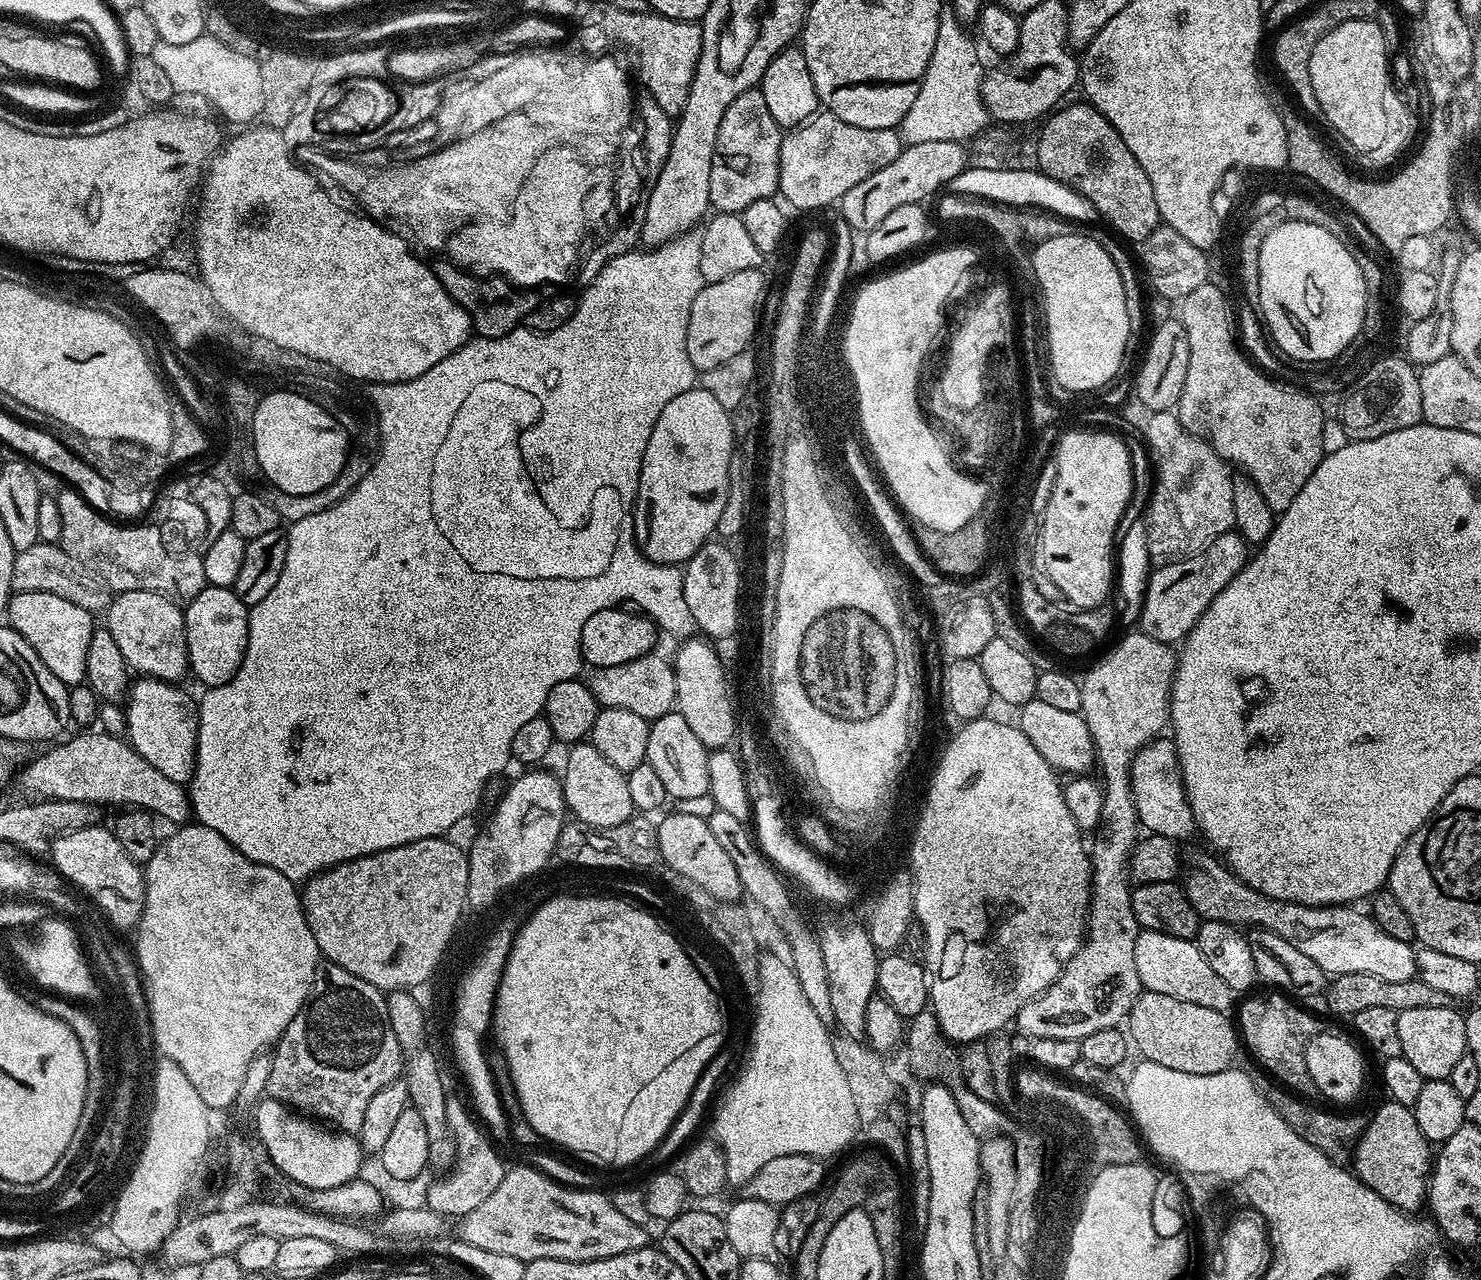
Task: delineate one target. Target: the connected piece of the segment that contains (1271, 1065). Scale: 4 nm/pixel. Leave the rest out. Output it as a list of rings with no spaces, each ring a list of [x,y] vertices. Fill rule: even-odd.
[[[1276,990],[1269,992],[1269,996],[1249,995],[1249,1000],[1240,1008],[1238,1032],[1243,1047],[1252,1051],[1253,1058],[1277,1080],[1273,1080],[1277,1085],[1301,1098],[1308,1098],[1316,1092],[1316,1087],[1310,1078],[1310,1070],[1306,1070],[1306,1046],[1312,1036],[1322,1031],[1322,1024],[1306,1009],[1299,1008],[1295,999]]]

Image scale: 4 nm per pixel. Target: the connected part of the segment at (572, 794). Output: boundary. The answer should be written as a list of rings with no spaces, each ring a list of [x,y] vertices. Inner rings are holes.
[[[581,742],[567,749],[568,757],[564,760],[564,802],[569,813],[572,812],[581,824],[595,828],[609,828],[625,824],[632,819],[634,809],[630,802],[630,786],[626,773],[618,770],[611,762],[606,762],[602,754],[591,742]]]

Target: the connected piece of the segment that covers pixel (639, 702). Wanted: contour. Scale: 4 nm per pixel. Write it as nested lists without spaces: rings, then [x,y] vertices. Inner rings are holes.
[[[649,654],[642,658],[634,658],[634,662],[629,664],[623,664],[622,666],[606,666],[605,668],[592,668],[590,674],[592,677],[587,677],[586,683],[589,690],[594,694],[594,698],[600,703],[601,708],[621,708],[622,710],[631,710],[633,714],[642,714],[642,718],[654,721],[658,718],[662,718],[668,712],[673,711],[676,702],[676,669],[671,659],[663,660],[662,657],[656,656],[657,654]]]

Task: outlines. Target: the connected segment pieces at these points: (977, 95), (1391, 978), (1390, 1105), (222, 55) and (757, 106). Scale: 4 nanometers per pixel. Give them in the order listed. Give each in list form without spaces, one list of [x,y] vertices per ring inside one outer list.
[[[951,2],[941,3],[934,51],[920,80],[918,97],[900,123],[901,139],[907,145],[940,141],[965,143],[989,127],[988,108],[981,98],[984,65],[973,40],[965,32]]]
[[[1192,852],[1186,856],[1186,864],[1192,869],[1182,876],[1182,887],[1190,906],[1200,915],[1201,921],[1217,920],[1234,924],[1244,930],[1270,930],[1270,934],[1278,934],[1278,938],[1286,938],[1290,946],[1295,946],[1302,954],[1307,954],[1313,962],[1322,966],[1325,974],[1341,976],[1342,974],[1374,974],[1374,978],[1386,978],[1386,982],[1406,982],[1416,976],[1416,948],[1406,942],[1398,942],[1398,938],[1390,938],[1378,922],[1372,920],[1367,911],[1359,912],[1359,907],[1346,904],[1330,906],[1306,906],[1298,902],[1286,902],[1278,898],[1270,898],[1249,884],[1243,884],[1231,868],[1225,866],[1215,855],[1207,856],[1204,852]]]
[[[1389,1099],[1372,1117],[1367,1117],[1364,1133],[1356,1144],[1356,1151],[1352,1153],[1351,1163],[1356,1164],[1354,1174],[1366,1186],[1370,1186],[1374,1194],[1386,1198],[1386,1202],[1401,1208],[1403,1212],[1416,1214],[1426,1204],[1433,1156],[1429,1140],[1422,1130],[1418,1130],[1418,1122],[1411,1107]]]
[[[205,34],[194,38],[194,42],[166,44],[161,42],[154,46],[152,58],[173,83],[175,91],[188,96],[201,96],[209,100],[232,124],[248,126],[257,119],[266,106],[266,89],[261,65],[254,57],[238,54],[230,46],[224,45],[216,34]]]
[[[754,87],[734,98],[722,114],[718,142],[710,166],[710,205],[716,212],[741,213],[759,200],[771,200],[780,186],[782,130],[767,108],[765,95]]]

